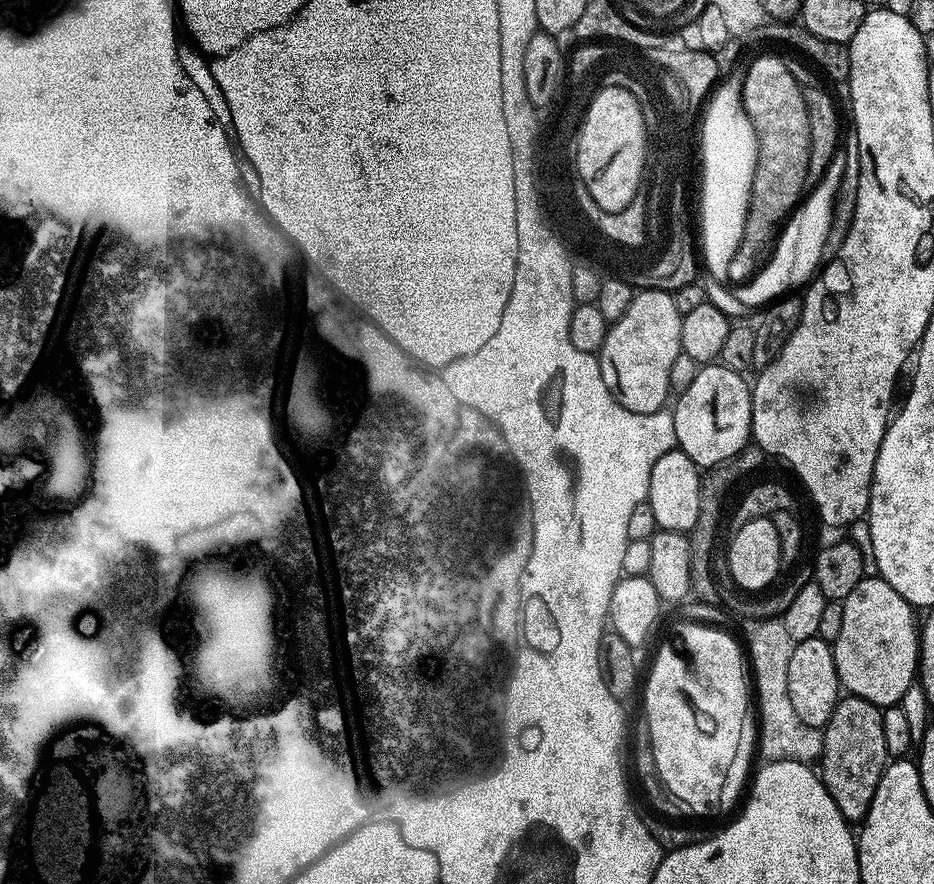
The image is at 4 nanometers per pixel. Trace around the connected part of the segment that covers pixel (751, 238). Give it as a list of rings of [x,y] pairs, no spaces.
[[[760,56],[742,76],[744,109],[754,126],[756,135],[756,169],[752,179],[752,193],[748,199],[748,213],[744,233],[738,242],[734,258],[730,258],[728,280],[739,286],[749,281],[767,263],[776,248],[781,229],[796,211],[806,192],[806,170],[810,162],[810,118],[806,114],[804,88],[796,76],[776,56]]]

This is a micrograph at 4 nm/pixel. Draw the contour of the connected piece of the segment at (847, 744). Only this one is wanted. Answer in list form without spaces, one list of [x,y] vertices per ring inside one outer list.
[[[845,695],[836,703],[834,714],[829,718],[822,735],[822,779],[830,798],[834,798],[845,820],[863,821],[874,798],[874,790],[890,760],[886,750],[886,734],[882,734],[882,710],[878,705],[866,702],[862,698]]]

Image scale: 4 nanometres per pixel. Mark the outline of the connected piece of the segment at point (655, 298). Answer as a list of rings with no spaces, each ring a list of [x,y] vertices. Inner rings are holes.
[[[645,287],[633,295],[630,302],[630,310],[622,314],[609,327],[606,334],[606,342],[601,346],[598,359],[598,370],[606,382],[606,386],[612,391],[617,402],[626,406],[631,412],[658,412],[665,407],[664,404],[672,392],[670,382],[670,366],[674,366],[674,358],[680,356],[680,343],[682,342],[682,317],[676,298],[673,293],[660,292],[658,288]]]

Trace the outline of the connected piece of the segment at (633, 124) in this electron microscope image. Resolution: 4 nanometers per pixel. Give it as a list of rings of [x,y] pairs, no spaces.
[[[602,88],[579,121],[574,171],[602,210],[620,211],[630,205],[635,192],[642,188],[640,179],[646,176],[645,128],[642,110],[630,90]]]

